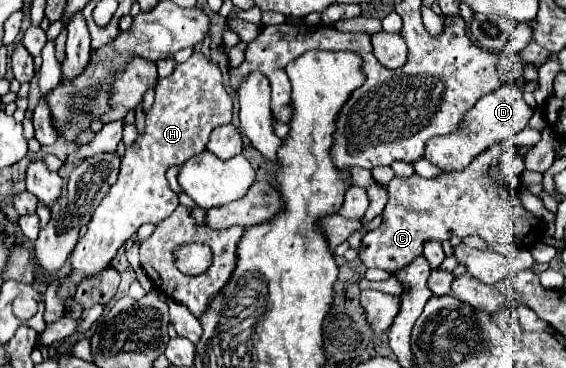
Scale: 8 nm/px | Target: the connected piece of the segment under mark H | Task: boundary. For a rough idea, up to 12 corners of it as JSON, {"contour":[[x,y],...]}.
{"contour":[[200,52],[158,80],[144,134],[88,222],[58,292],[108,268],[142,224],[176,210],[166,170],[230,124]]}

